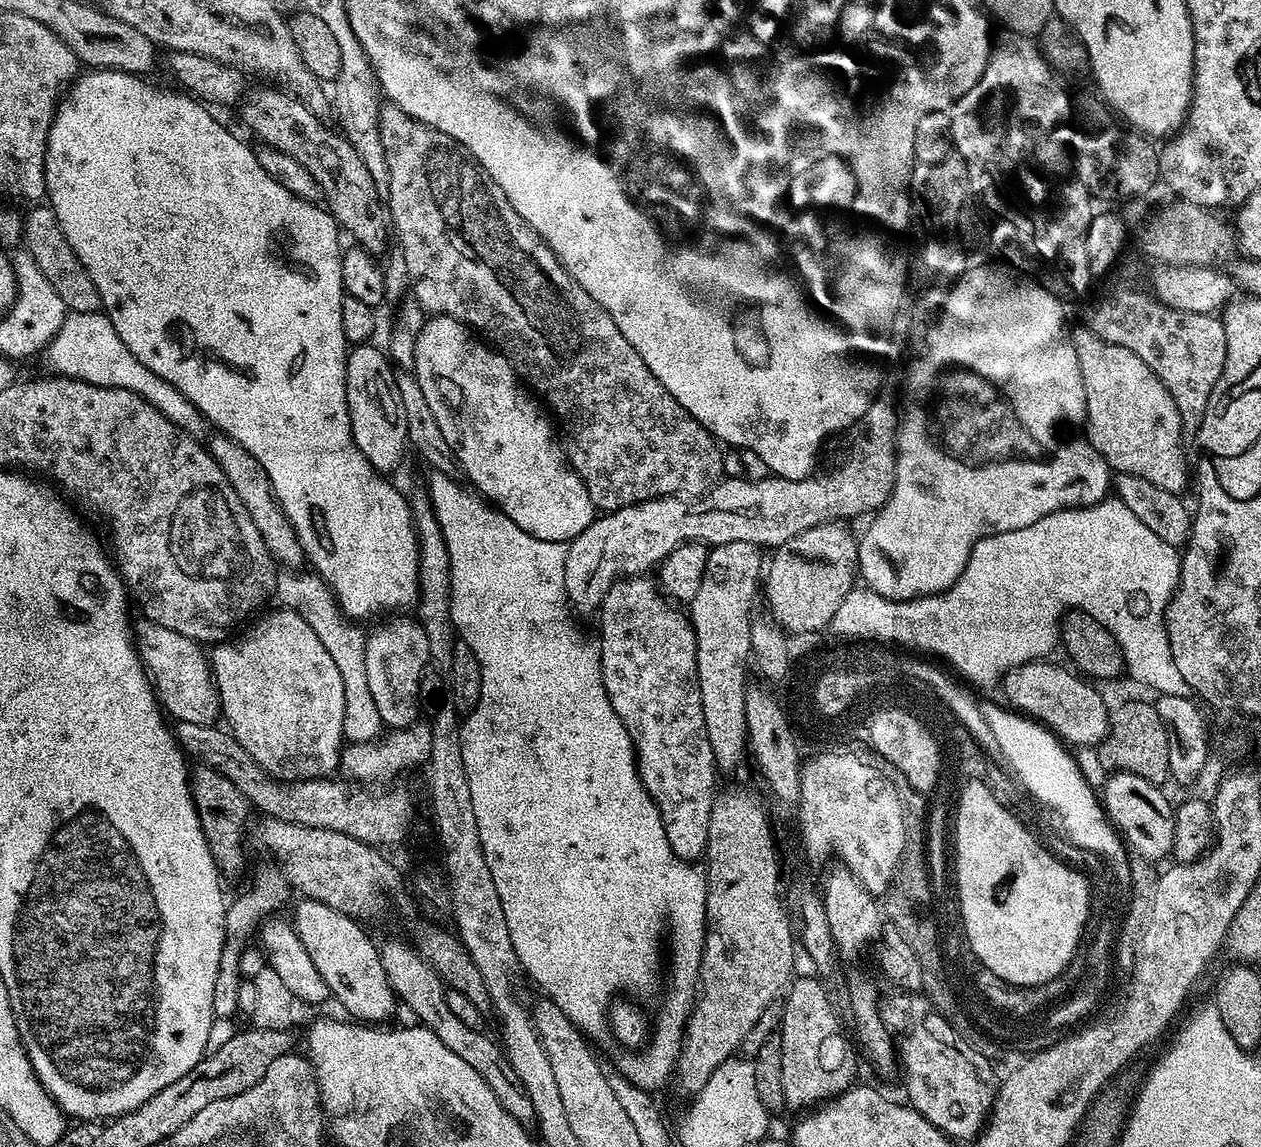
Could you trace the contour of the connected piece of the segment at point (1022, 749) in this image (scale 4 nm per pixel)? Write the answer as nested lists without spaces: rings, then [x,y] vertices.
[[[983,699],[979,701],[979,706],[982,710],[982,718],[986,718],[987,724],[990,725],[990,731],[994,733],[994,739],[998,741],[998,746],[1002,750],[1006,764],[1009,764],[1016,771],[1016,776],[1024,783],[1025,790],[1032,792],[1033,798],[1036,799],[1033,801],[1043,801],[1047,807],[1053,808],[1056,812],[1062,810],[1066,816],[1066,822],[1069,823],[1069,831],[1071,831],[1072,837],[1075,837],[1075,840],[1082,845],[1080,851],[1090,852],[1096,849],[1096,852],[1103,852],[1105,856],[1108,856],[1111,865],[1116,867],[1117,875],[1123,877],[1131,876],[1131,870],[1128,866],[1129,849],[1126,847],[1120,833],[1113,828],[1112,822],[1108,819],[1097,793],[1096,796],[1092,793],[1092,788],[1088,785],[1087,778],[1080,773],[1079,766],[1072,761],[1071,754],[1067,752],[1069,749],[1043,724],[1015,710],[1009,710],[1007,707],[1004,707],[1005,709],[999,708],[998,705],[991,704],[990,701]]]

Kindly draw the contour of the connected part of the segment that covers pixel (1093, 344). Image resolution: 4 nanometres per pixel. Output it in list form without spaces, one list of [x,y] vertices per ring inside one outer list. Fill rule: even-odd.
[[[1077,327],[1077,332],[1071,333],[1072,347],[1078,354],[1078,370],[1082,370],[1082,382],[1084,383],[1084,401],[1086,402],[1086,439],[1098,450],[1108,467],[1117,473],[1129,472],[1138,478],[1146,478],[1146,482],[1154,482],[1162,490],[1180,494],[1188,484],[1188,460],[1184,457],[1184,448],[1180,445],[1180,439],[1186,436],[1184,424],[1180,421],[1178,406],[1174,404],[1174,398],[1170,398],[1170,390],[1126,346],[1114,346],[1114,342],[1106,342],[1098,338],[1086,327]]]

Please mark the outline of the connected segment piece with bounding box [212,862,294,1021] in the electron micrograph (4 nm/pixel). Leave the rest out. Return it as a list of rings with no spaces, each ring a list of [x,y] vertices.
[[[267,863],[257,870],[256,877],[252,880],[252,889],[245,896],[238,897],[233,904],[231,901],[224,910],[224,949],[222,950],[222,962],[216,963],[218,974],[214,978],[214,1010],[212,1015],[217,1021],[228,1020],[232,1015],[237,1015],[240,1006],[238,990],[242,979],[240,959],[244,956],[244,947],[247,946],[248,939],[255,934],[256,927],[260,923],[263,925],[269,918],[275,917],[279,913],[276,911],[291,896],[294,896],[294,889],[282,874],[282,870],[277,868],[275,863]]]

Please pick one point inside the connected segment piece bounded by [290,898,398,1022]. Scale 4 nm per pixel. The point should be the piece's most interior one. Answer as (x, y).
(349, 961)

